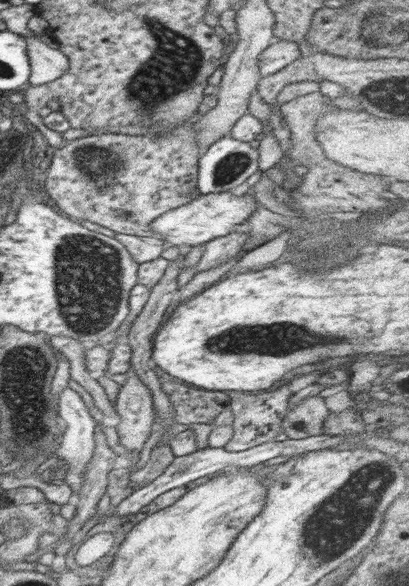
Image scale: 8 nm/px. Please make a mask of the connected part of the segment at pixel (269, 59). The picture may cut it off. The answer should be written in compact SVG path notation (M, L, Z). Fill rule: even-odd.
M276 39L265 51L261 52L261 55L258 55L260 74L263 77L273 75L299 57L300 50L296 42Z

